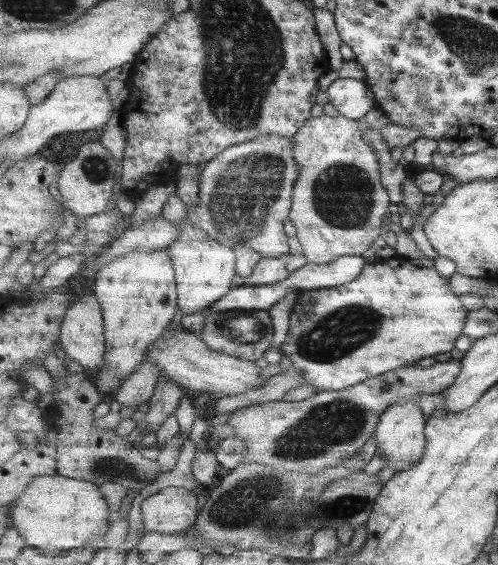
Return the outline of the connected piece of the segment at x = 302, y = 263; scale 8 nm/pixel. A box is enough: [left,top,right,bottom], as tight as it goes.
[245,254,311,286]

